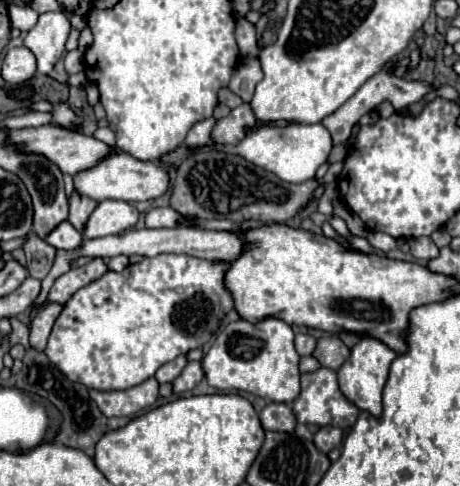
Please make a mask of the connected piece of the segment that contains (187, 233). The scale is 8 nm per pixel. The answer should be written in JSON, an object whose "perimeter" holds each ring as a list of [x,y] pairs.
{"perimeter":[[[161,228],[161,230],[129,230],[125,234],[117,234],[117,236],[103,236],[103,238],[93,238],[93,240],[85,240],[81,242],[79,248],[75,250],[57,250],[55,254],[55,262],[53,268],[49,270],[49,274],[43,278],[41,284],[41,294],[31,310],[31,318],[39,312],[39,306],[45,302],[49,288],[53,286],[53,282],[65,274],[67,270],[71,270],[73,262],[77,258],[113,258],[119,254],[125,256],[157,256],[157,254],[165,254],[165,252],[173,252],[173,254],[187,254],[187,256],[195,256],[195,258],[203,258],[203,260],[225,260],[231,262],[239,256],[239,252],[243,250],[243,242],[239,240],[239,236],[231,234],[231,232],[209,232],[209,230],[199,230],[199,228]]]}

